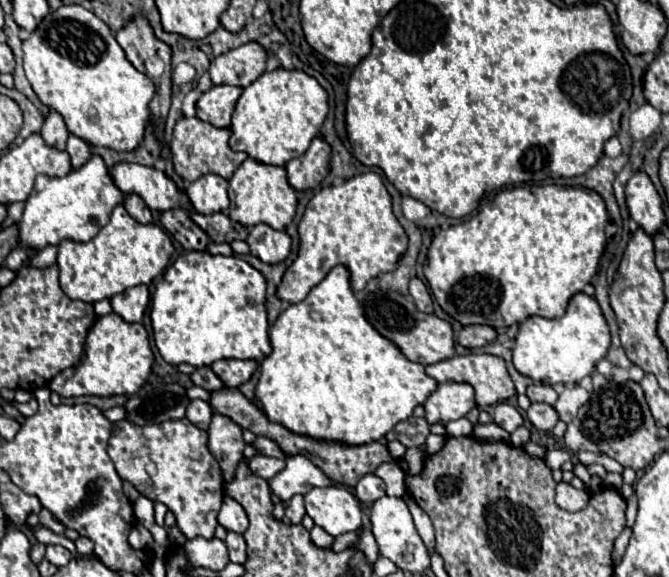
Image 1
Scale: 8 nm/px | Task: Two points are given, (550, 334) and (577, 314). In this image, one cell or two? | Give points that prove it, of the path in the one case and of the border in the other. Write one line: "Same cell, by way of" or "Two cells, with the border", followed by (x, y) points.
Same cell, by way of (564, 329)

